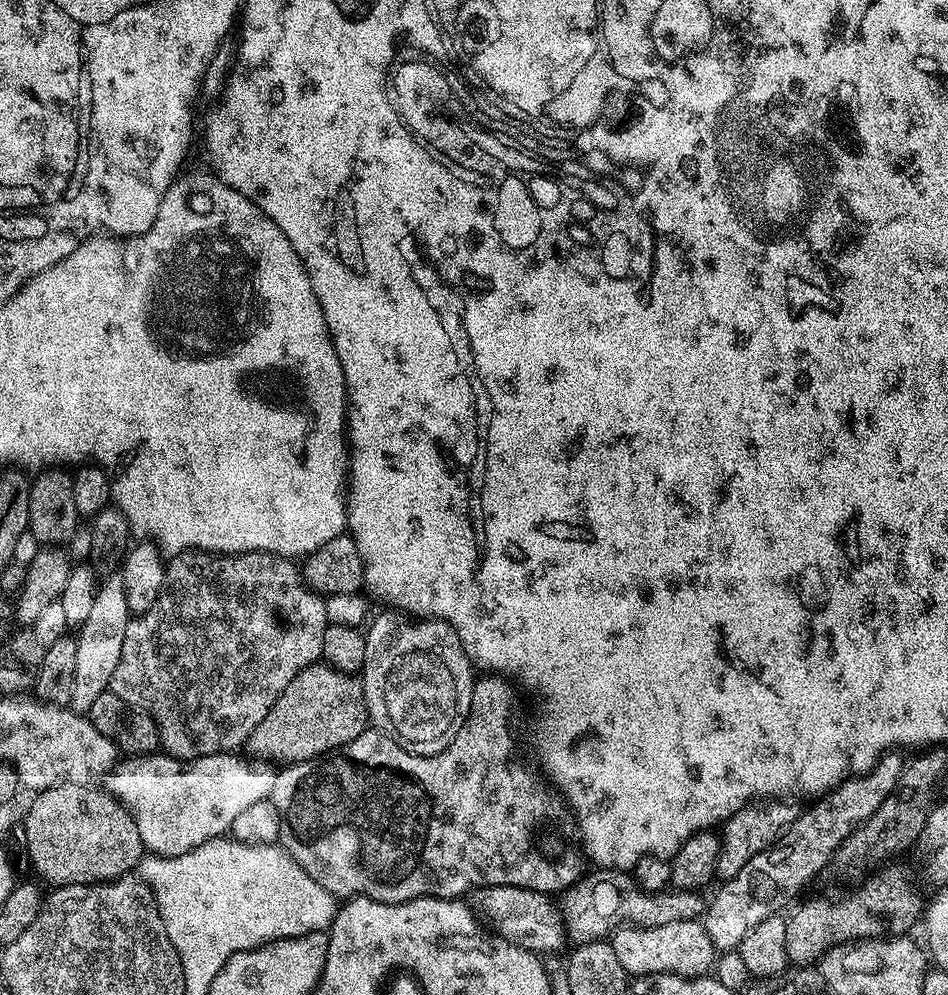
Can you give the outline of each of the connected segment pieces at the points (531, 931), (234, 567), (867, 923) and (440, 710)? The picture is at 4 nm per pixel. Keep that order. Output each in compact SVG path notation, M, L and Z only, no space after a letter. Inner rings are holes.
M486 886L476 889L470 896L470 904L477 917L495 935L514 946L522 946L522 950L537 954L554 952L566 942L564 920L560 918L557 905L548 900L551 899L545 893L518 886Z
M199 550L180 552L167 561L164 570L164 588L159 598L150 606L150 610L133 615L126 626L126 638L122 642L122 658L118 658L118 666L114 666L114 678L110 690L118 694L128 704L143 708L152 715L156 729L160 735L160 748L176 760L193 760L199 756L209 756L219 752L237 751L236 747L247 745L252 731L266 718L266 714L274 706L276 700L286 686L303 668L317 663L322 657L322 638L328 629L328 615L324 600L313 592L304 582L301 569L296 568L287 556L279 556L273 552L242 552L239 554L209 554Z
M885 866L869 875L863 883L849 891L852 892L849 896L844 896L841 900L808 900L805 904L797 903L791 909L792 916L789 915L786 919L786 954L789 961L796 966L812 966L839 944L851 944L869 938L908 936L911 928L921 923L926 900L925 897L920 897L920 892L912 885L911 878L896 867Z
M384 610L374 620L366 628L366 662L362 669L368 719L379 731L399 740L412 755L437 756L450 746L454 734L462 730L462 722L466 722L470 714L474 665L458 634L446 622L413 618L399 610Z

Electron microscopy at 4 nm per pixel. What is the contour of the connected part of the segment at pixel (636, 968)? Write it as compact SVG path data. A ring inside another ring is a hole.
M700 920L670 922L670 926L657 928L625 926L612 933L610 942L614 946L614 954L618 954L618 962L622 962L632 978L667 972L691 977L706 976L713 971L718 955L717 948L710 942L710 934L706 934Z

